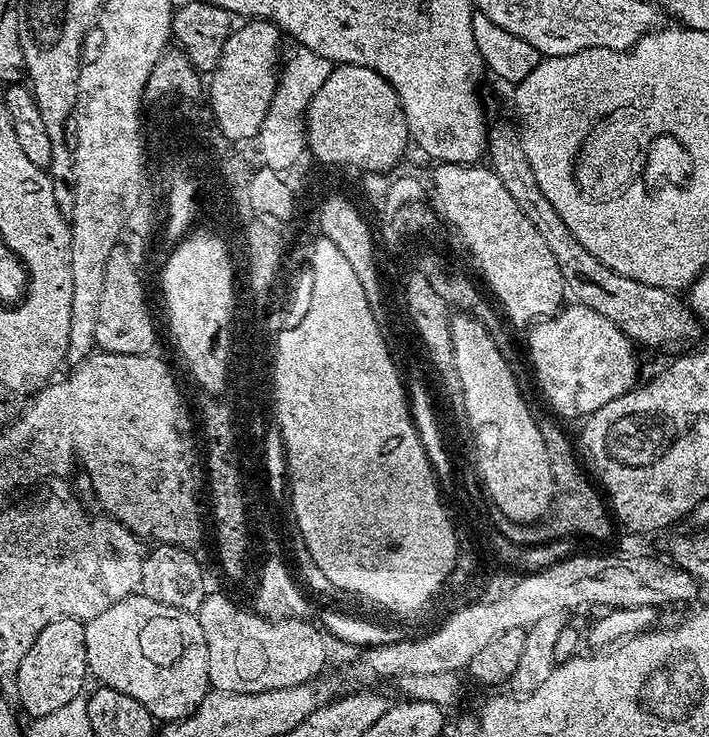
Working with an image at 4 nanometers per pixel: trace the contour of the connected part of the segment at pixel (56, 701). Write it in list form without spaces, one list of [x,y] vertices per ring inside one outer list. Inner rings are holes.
[[[62,618],[58,622],[50,622],[42,634],[30,646],[26,658],[18,666],[14,683],[16,683],[15,699],[20,699],[19,707],[35,718],[63,712],[66,702],[77,699],[84,688],[84,679],[89,679],[88,659],[86,658],[86,634],[84,624],[74,618]]]

